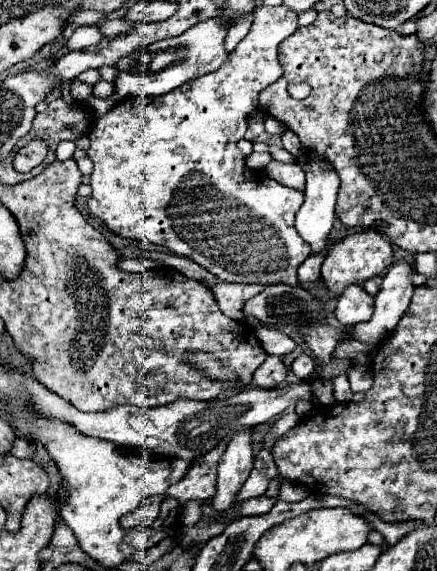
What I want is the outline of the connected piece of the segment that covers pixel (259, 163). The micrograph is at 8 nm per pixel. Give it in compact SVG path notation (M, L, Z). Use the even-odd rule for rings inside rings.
M253 152L253 154L249 154L249 156L245 158L245 164L247 164L249 168L253 168L253 170L261 170L261 168L265 168L269 162L271 162L271 154L257 154L257 152Z

